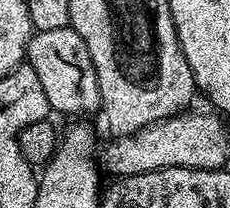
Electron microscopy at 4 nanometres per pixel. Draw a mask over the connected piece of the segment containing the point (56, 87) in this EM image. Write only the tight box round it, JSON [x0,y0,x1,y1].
[26,29,100,119]

